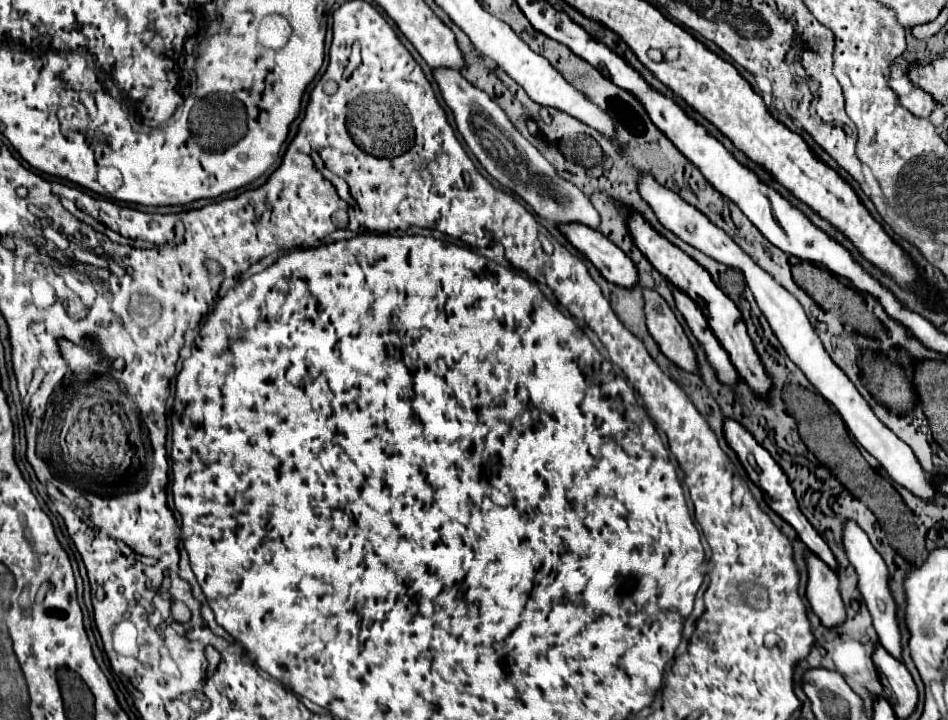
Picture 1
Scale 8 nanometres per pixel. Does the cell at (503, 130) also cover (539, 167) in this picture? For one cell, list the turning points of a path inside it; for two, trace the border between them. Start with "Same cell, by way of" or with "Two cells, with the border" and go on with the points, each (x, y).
Same cell, by way of (534, 158)

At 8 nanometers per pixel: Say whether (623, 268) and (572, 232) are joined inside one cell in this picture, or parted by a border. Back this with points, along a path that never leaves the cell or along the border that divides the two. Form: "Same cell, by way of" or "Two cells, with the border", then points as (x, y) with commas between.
Same cell, by way of (602, 256)

